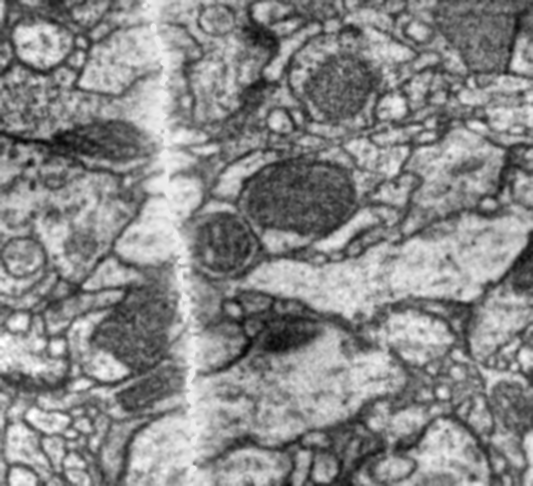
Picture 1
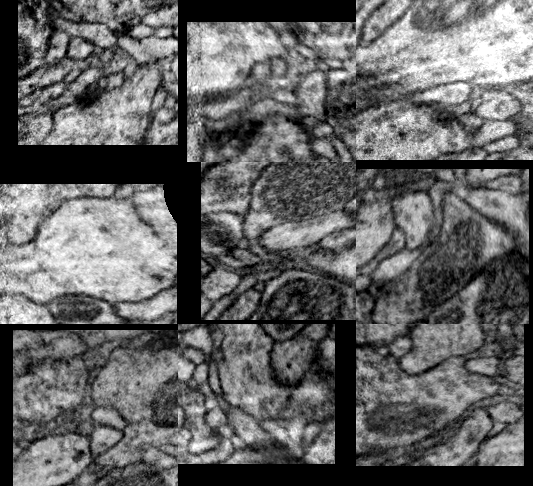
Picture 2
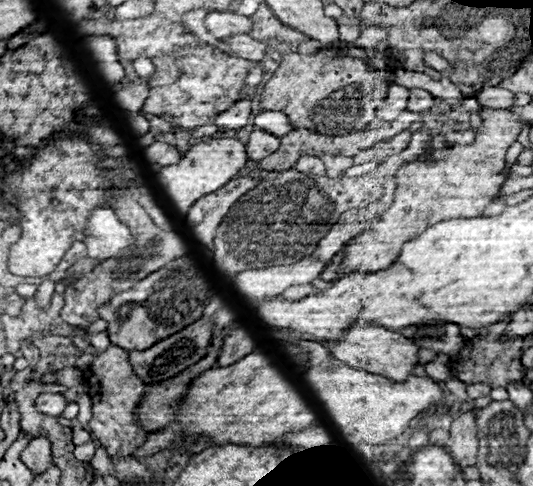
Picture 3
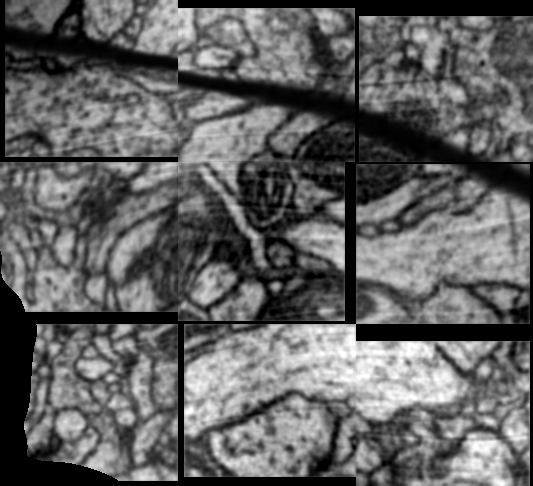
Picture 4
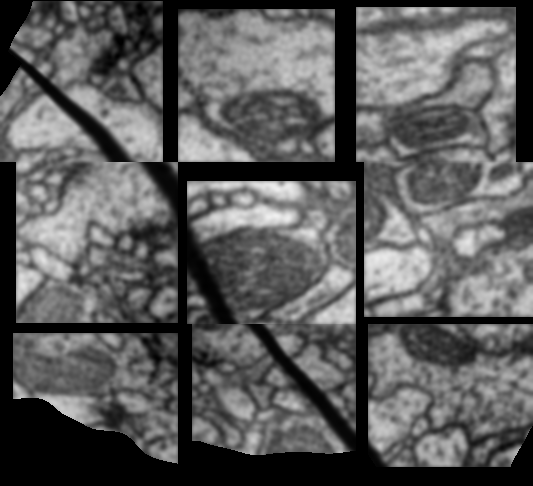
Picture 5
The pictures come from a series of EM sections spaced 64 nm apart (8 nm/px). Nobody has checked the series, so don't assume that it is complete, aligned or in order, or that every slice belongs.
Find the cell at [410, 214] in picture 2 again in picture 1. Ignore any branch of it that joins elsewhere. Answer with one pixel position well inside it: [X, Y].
[457, 259]

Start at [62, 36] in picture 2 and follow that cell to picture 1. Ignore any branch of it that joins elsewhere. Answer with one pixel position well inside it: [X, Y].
[394, 105]

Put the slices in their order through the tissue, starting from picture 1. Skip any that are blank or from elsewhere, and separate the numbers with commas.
1, 4, 5, 3, 2

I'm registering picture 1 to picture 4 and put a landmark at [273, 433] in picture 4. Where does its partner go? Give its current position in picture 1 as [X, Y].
[221, 483]

